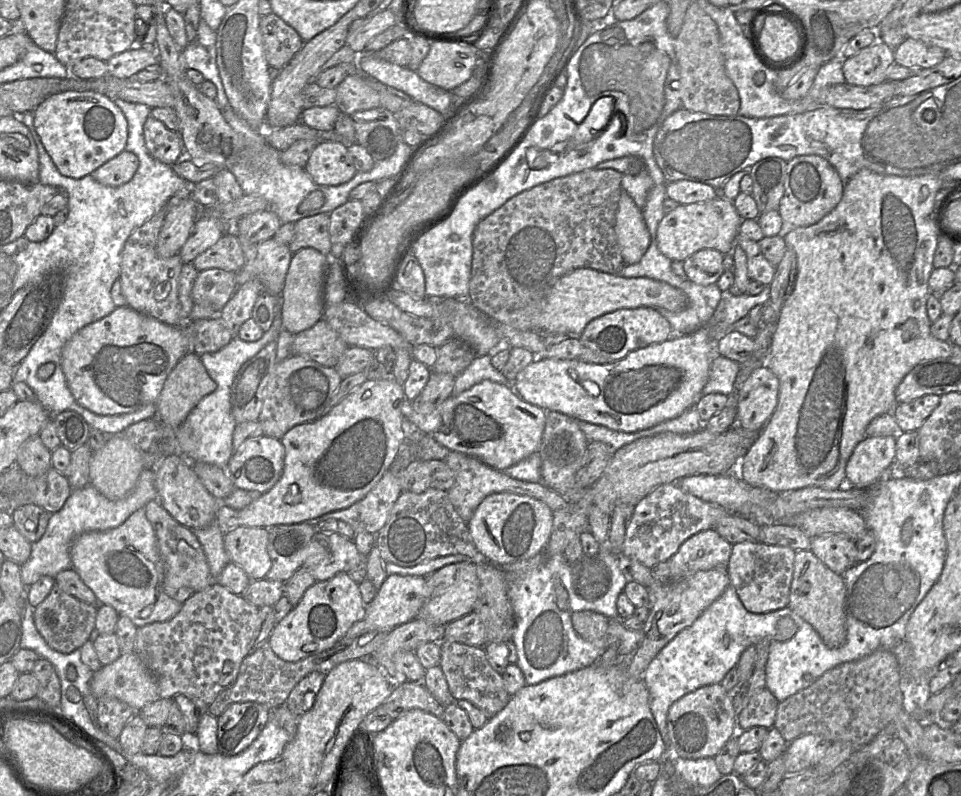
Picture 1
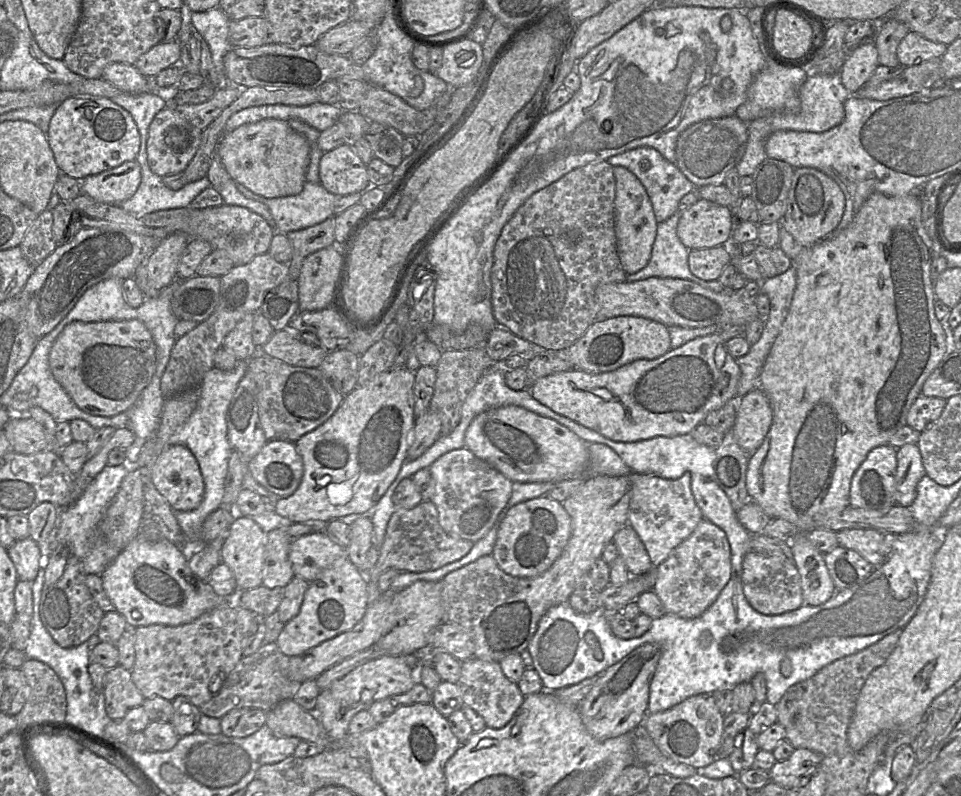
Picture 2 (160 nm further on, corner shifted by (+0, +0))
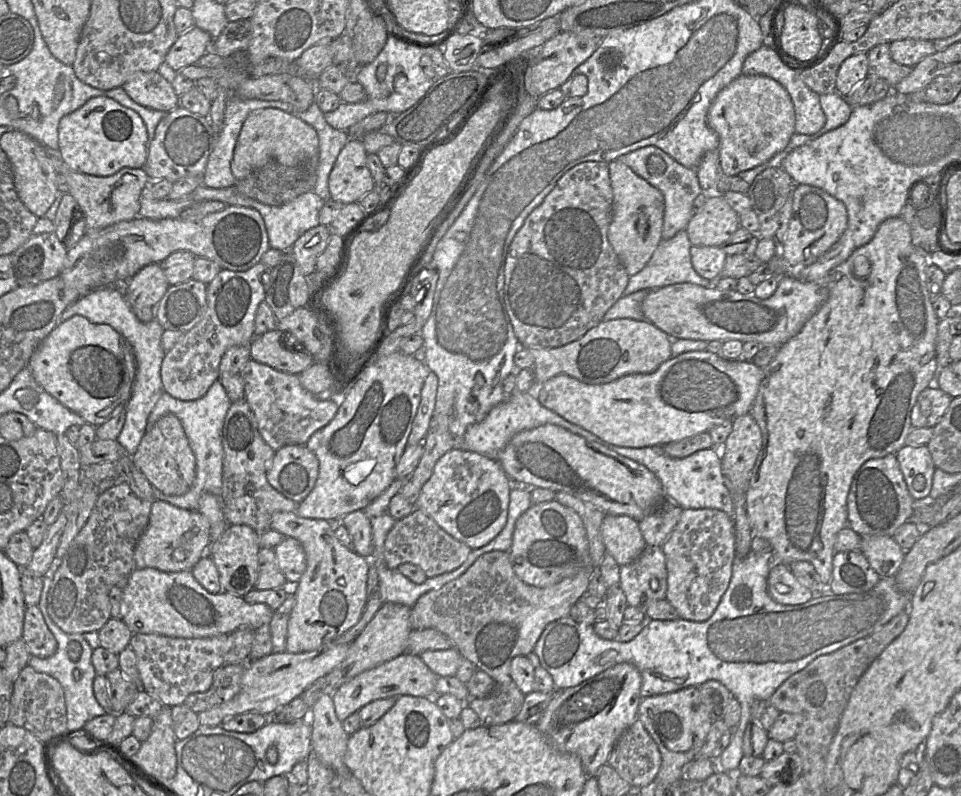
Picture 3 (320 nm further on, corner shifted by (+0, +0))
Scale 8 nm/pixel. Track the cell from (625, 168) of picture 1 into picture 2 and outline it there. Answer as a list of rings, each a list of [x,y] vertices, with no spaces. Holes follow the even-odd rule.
[[[650,147],[630,149],[611,156],[606,161],[613,167],[626,168],[637,177],[651,201],[657,223],[661,223],[675,214],[681,198],[696,189],[675,164],[667,161],[657,150]]]

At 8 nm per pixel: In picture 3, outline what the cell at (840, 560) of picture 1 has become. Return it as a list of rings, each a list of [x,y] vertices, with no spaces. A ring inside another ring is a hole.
[[[860,550],[835,552],[832,566],[832,578],[825,586],[836,595],[867,592],[881,579]]]

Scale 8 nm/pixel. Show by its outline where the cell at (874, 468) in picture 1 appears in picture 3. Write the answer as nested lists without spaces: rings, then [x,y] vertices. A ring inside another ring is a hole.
[[[894,453],[867,460],[854,475],[847,498],[848,526],[860,536],[891,536],[911,520],[914,499],[910,495]]]

